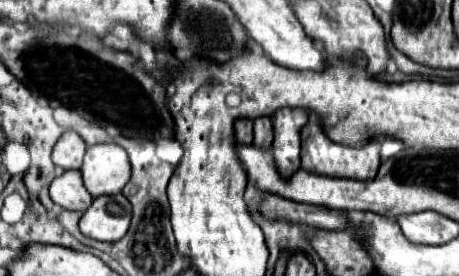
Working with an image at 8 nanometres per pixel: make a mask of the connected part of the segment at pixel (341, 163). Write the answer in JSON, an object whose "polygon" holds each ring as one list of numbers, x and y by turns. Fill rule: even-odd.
{"polygon":[[310,120,302,128,302,166,314,174,354,178,354,180,372,180,380,166,380,144,376,138,366,142,364,146,348,146,348,144,334,142,318,120]]}

